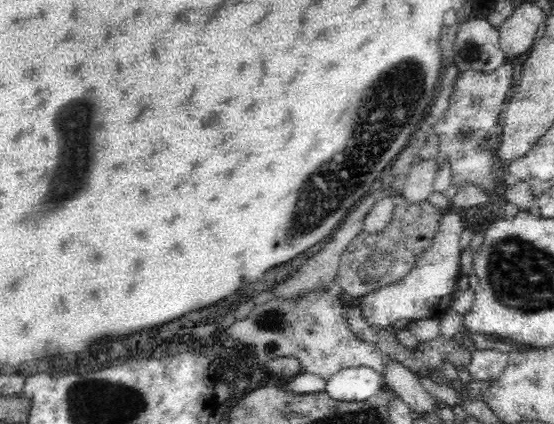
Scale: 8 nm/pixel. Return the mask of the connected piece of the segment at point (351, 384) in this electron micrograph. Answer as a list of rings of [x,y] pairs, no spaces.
[[[371,367],[341,369],[327,379],[327,395],[337,401],[361,403],[385,389],[383,377]]]

